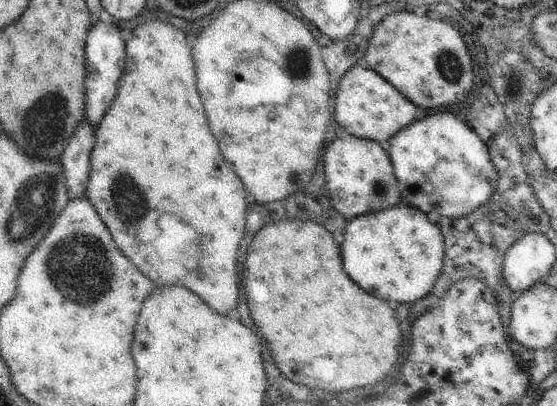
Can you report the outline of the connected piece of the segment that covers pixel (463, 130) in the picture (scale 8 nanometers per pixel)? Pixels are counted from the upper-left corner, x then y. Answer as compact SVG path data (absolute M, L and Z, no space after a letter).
M438 112L414 120L395 133L386 150L402 195L399 205L418 207L424 213L436 211L442 217L458 219L484 205L494 193L498 173L486 143L451 112Z

